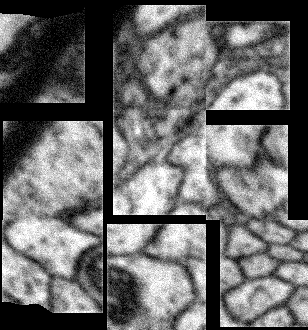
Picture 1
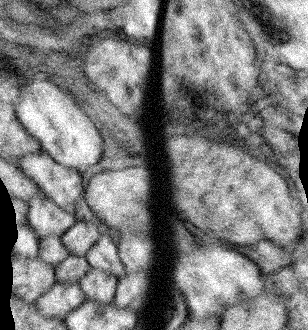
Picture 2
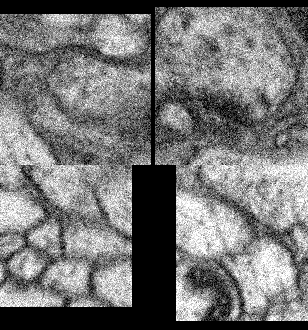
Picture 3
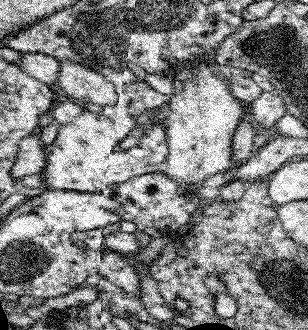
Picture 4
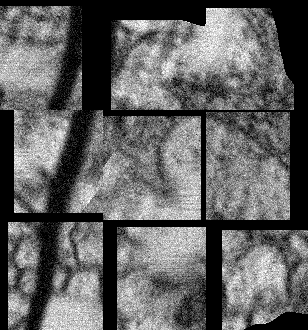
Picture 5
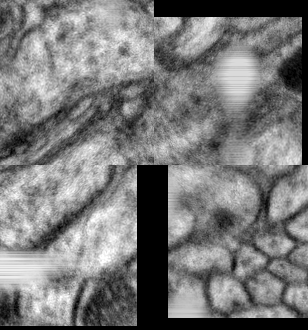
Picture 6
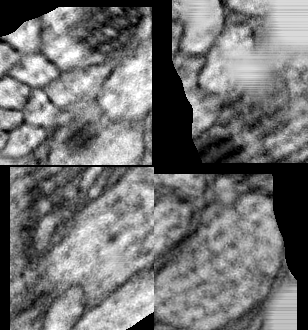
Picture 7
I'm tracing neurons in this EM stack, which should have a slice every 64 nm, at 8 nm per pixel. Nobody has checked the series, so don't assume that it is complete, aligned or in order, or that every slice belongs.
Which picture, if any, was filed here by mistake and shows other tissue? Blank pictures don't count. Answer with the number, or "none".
4

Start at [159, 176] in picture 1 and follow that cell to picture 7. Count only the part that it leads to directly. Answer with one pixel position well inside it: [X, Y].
[139, 78]

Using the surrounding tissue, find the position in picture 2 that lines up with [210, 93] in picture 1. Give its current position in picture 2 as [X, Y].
[90, 104]

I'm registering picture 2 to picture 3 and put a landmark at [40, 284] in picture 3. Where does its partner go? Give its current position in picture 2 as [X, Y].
[116, 308]

